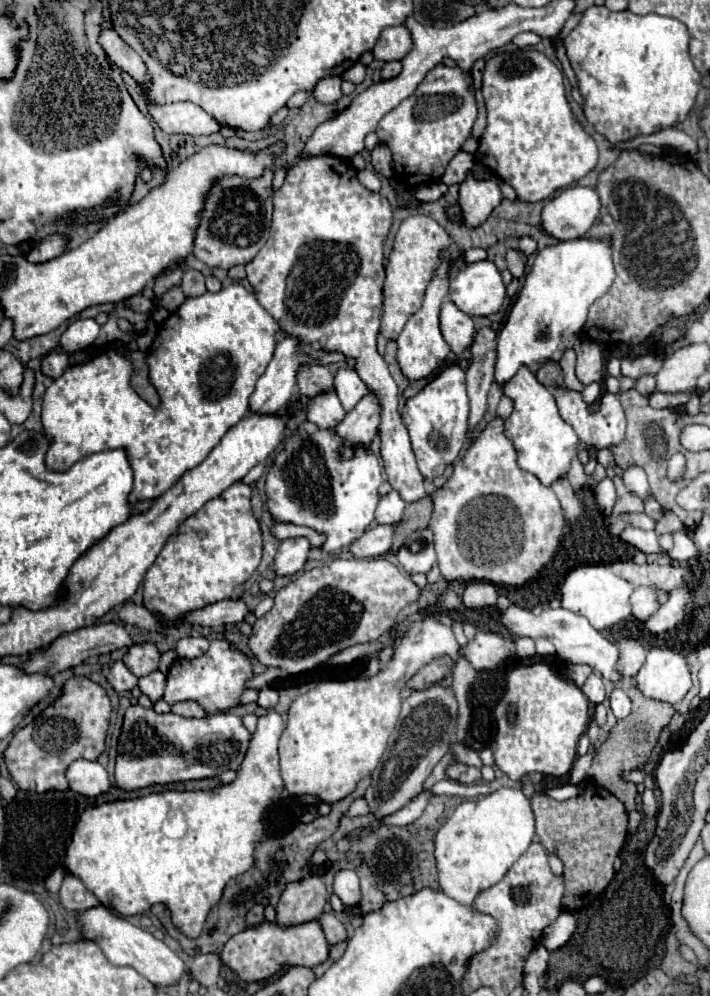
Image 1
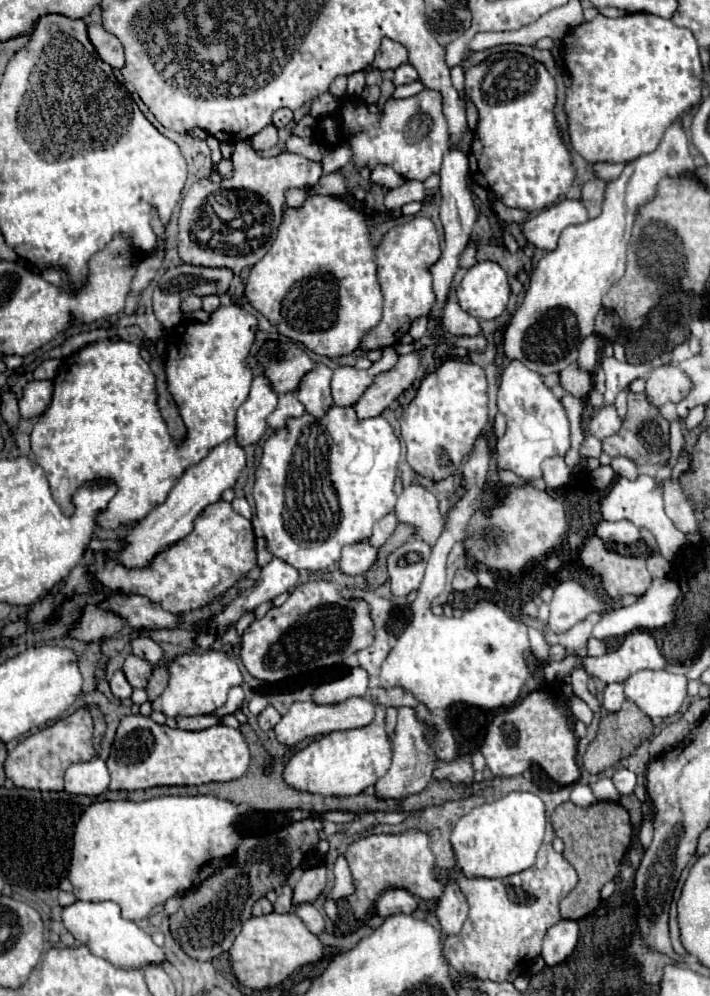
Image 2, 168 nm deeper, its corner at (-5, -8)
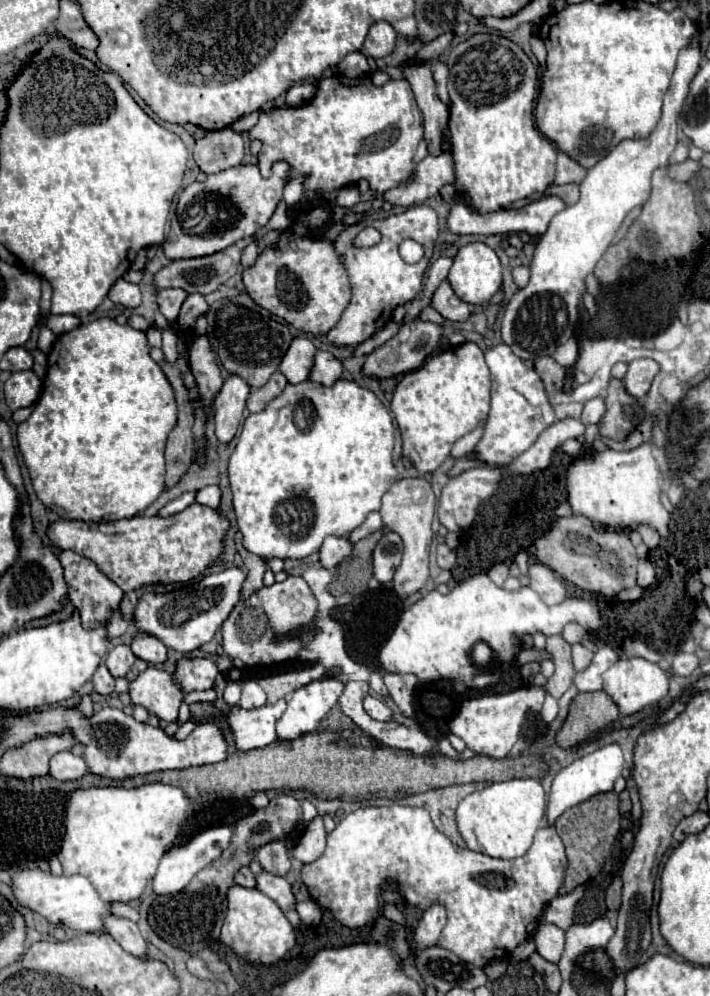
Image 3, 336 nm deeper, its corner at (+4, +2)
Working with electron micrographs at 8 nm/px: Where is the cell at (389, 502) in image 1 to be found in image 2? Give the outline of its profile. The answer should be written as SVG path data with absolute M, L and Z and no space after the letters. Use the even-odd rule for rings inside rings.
M394 512L386 514L382 520L378 520L378 522L374 524L374 532L372 532L372 536L370 536L370 544L372 544L372 546L382 546L382 544L386 544L386 540L392 536L392 532L396 530L396 526L398 526L398 518L394 516Z

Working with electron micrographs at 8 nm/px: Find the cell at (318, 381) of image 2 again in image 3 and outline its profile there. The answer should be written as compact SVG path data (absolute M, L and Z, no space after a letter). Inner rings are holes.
M293 338L289 350L281 360L279 370L291 384L305 382L313 366L313 356L315 356L315 346L309 338Z

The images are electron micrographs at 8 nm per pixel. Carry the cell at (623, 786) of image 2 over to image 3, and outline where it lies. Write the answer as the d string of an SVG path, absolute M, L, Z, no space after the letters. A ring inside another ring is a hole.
M607 744L597 748L595 752L577 758L573 764L569 764L567 768L563 768L555 778L553 778L553 786L549 792L549 808L547 808L547 818L549 824L553 824L567 808L577 806L583 800L589 800L595 794L601 792L611 792L615 780L621 776L623 770L623 752L617 744Z

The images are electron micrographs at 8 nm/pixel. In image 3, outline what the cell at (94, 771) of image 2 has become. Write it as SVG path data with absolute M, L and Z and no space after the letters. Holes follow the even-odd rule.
M57 752L49 762L49 774L57 780L77 780L87 774L87 764L81 756L71 752Z

